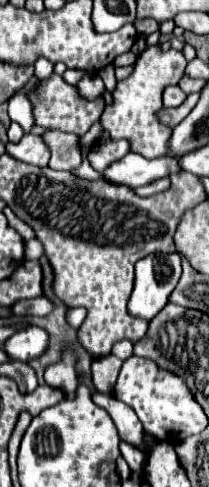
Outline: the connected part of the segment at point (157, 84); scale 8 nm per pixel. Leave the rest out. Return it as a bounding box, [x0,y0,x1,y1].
[103,47,187,157]

